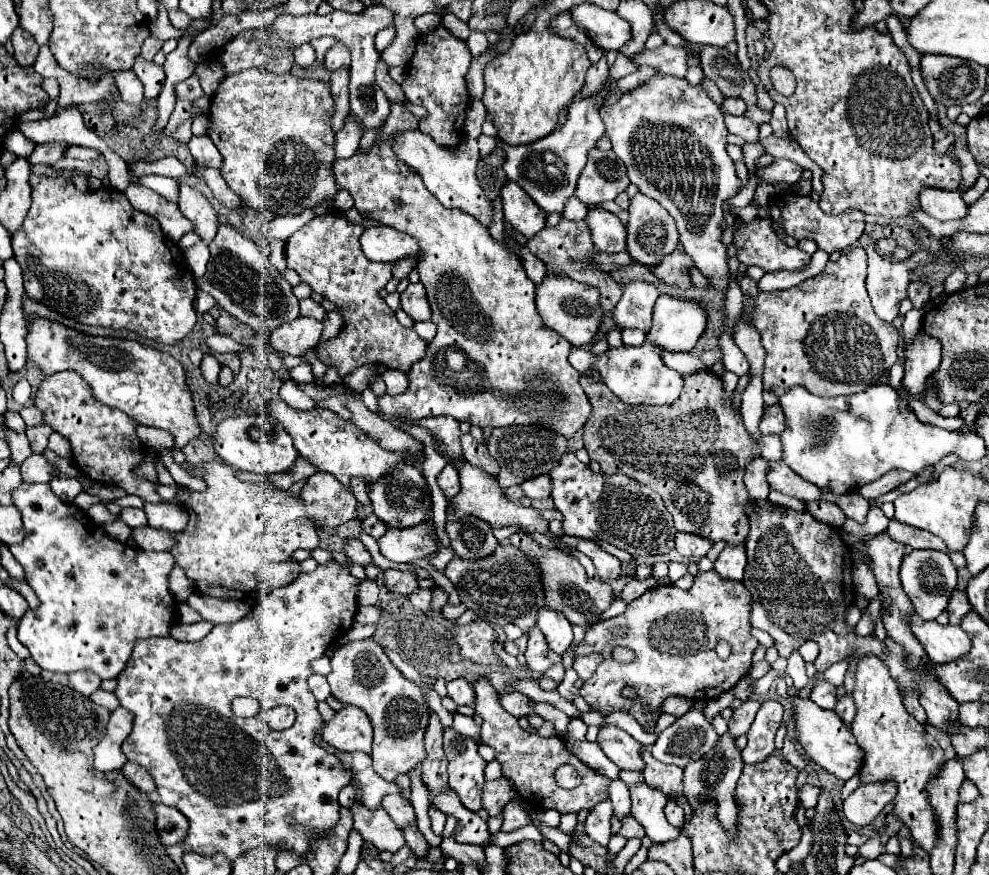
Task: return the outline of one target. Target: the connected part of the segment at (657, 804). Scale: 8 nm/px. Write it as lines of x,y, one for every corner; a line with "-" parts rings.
634,783
628,787
632,797
632,815
646,829
646,835
652,843
664,843
676,839
680,831
672,827
664,815
668,797
648,783

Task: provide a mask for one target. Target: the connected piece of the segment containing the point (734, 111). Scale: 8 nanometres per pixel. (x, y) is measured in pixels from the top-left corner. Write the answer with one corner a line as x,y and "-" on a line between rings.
730,97
730,99
724,101
724,111
730,113
730,115
744,115
746,103
740,97

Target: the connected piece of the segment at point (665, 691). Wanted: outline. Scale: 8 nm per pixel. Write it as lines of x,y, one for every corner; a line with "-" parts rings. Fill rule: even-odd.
714,571
696,575
696,581
692,589
684,591
676,585
658,585
654,589
648,589
642,597
628,603
628,609
612,619
606,619
604,623
592,625
584,639
574,647
574,657
584,657
592,653
602,655
602,663
594,671
594,675
582,685
580,695
586,703
590,703
594,709
598,709
602,715
608,715
612,711
626,711
634,715
634,719
644,727
644,731
650,731
656,725
656,715
650,715
650,711
656,711
658,705
670,697
670,695
682,695
692,701
710,701
720,697
722,693
730,691
742,677
748,675
752,665
752,655
756,651
756,639
752,637
752,625
750,625
750,609
752,601
748,595
748,589
740,581
724,581
-
612,629
626,629
624,637
614,637
-
724,639
732,647
732,653
726,661
722,661
716,655
716,643
-
616,645
630,647
636,653
636,659
632,663
616,663
612,659
612,649
-
634,687
638,691
640,701
628,701
620,695
620,689

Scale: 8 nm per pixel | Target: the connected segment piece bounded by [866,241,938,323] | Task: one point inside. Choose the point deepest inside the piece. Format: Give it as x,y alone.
887,282

